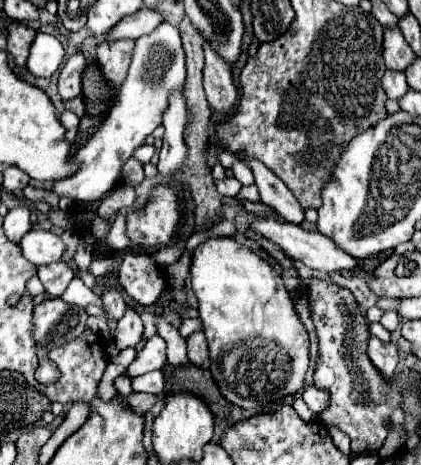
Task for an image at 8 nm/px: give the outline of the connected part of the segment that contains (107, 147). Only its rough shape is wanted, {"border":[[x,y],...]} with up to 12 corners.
{"border":[[179,29],[135,41],[129,73],[79,171],[51,191],[97,201],[183,91]]}

